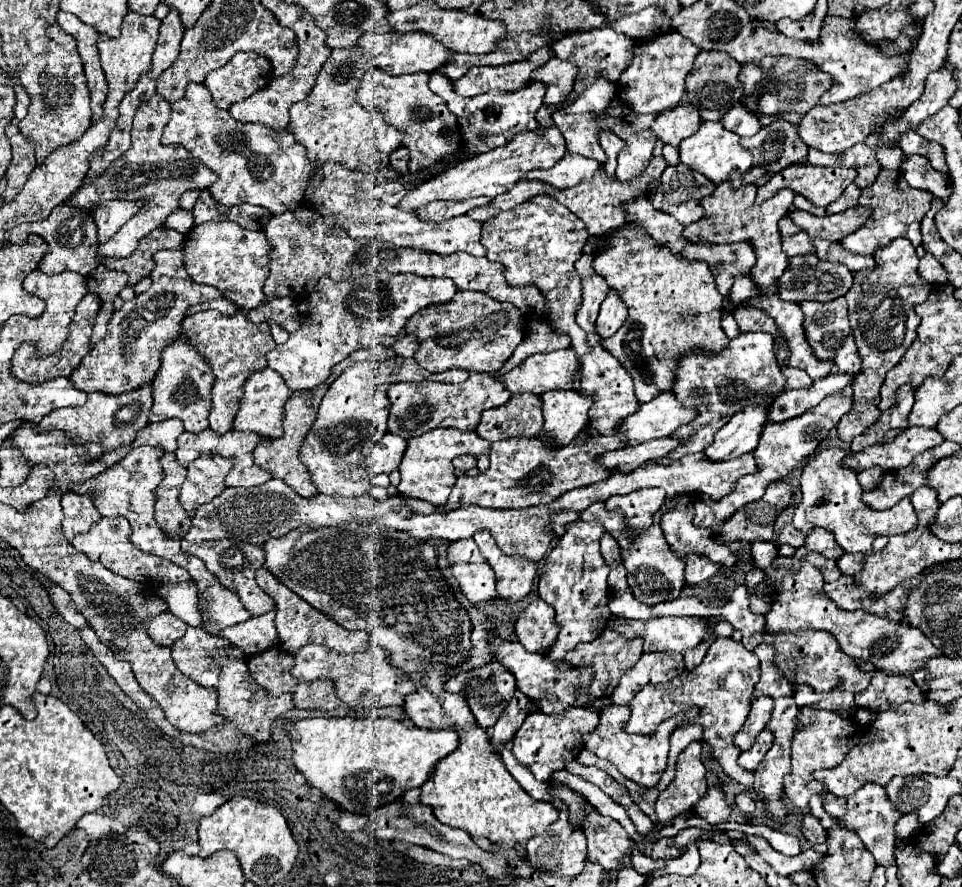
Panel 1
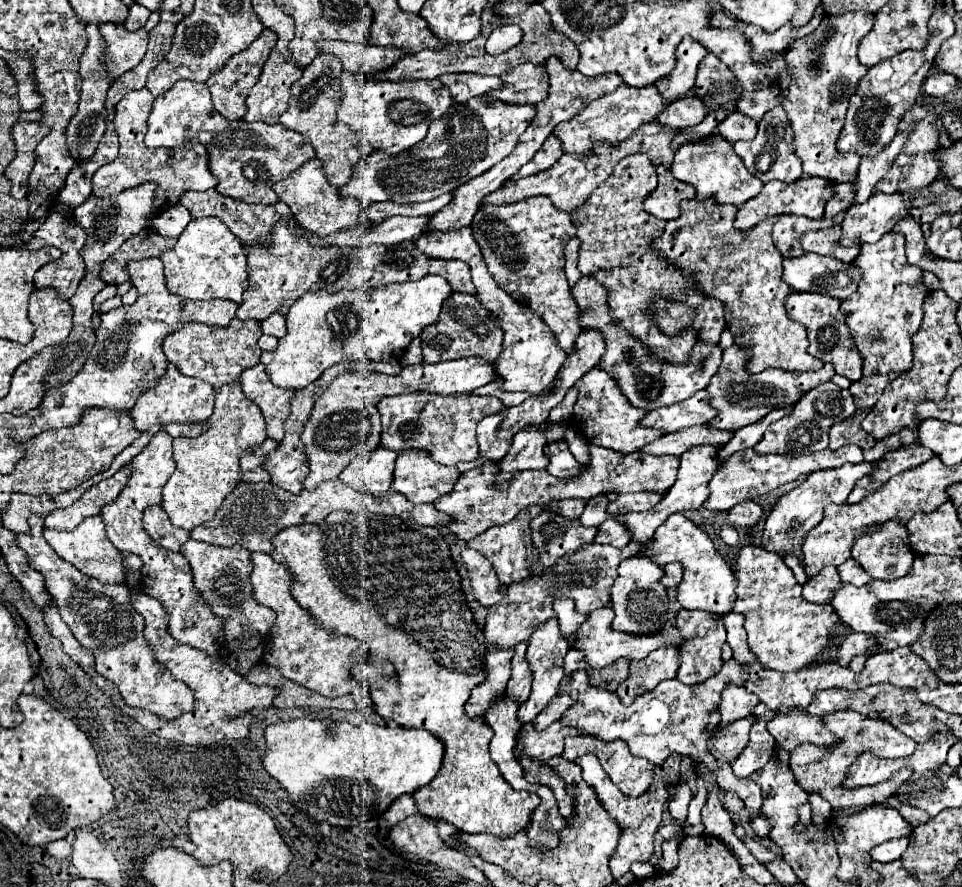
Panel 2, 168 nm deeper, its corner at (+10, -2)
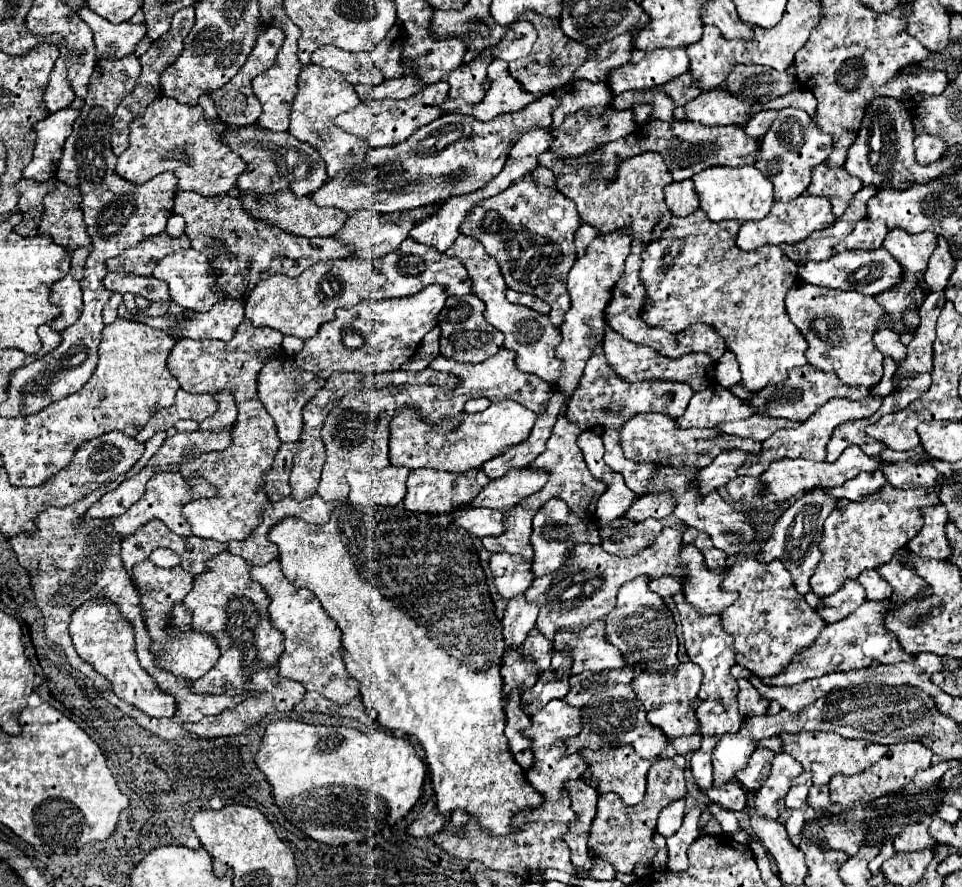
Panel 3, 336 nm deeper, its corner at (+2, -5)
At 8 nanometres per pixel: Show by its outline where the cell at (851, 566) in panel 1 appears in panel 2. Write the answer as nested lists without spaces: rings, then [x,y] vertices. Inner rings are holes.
[[[852,558],[846,560],[842,566],[838,566],[838,574],[840,574],[842,582],[852,584],[852,586],[866,586],[872,580],[870,574],[866,574],[866,570]]]

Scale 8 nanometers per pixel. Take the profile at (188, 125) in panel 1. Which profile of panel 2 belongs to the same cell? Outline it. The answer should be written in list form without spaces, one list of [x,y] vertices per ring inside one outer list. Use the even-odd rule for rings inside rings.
[[[190,80],[176,82],[166,94],[154,100],[144,142],[148,148],[202,142],[210,152],[210,172],[218,178],[216,190],[224,196],[254,204],[274,204],[278,196],[272,186],[298,170],[304,162],[314,160],[312,144],[302,134],[292,132],[282,124],[224,120],[212,106],[208,86]]]

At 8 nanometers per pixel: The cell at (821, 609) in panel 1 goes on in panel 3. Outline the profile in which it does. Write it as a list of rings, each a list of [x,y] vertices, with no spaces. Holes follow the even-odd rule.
[[[756,557],[740,559],[728,569],[724,589],[740,593],[740,597],[720,615],[724,629],[734,635],[736,663],[764,681],[780,675],[794,655],[808,649],[828,625],[816,609],[804,601],[804,595],[796,591],[790,573],[780,561],[762,563]]]

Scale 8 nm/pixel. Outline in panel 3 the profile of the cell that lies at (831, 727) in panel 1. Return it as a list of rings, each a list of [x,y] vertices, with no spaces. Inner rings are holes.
[[[918,741],[888,745],[888,753],[880,761],[870,765],[868,769],[856,773],[856,775],[838,773],[834,779],[830,779],[830,799],[834,803],[840,803],[842,807],[852,807],[856,803],[870,803],[884,795],[894,795],[894,793],[906,789],[912,783],[916,771],[930,767],[930,763],[932,763],[932,751]]]

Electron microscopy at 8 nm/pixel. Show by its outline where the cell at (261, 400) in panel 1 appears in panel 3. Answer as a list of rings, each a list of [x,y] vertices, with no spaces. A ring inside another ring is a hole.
[[[282,355],[276,357],[272,361],[268,361],[262,371],[258,373],[258,397],[264,403],[266,411],[272,415],[276,429],[278,429],[278,437],[282,439],[282,443],[288,441],[298,441],[300,433],[302,433],[302,407],[316,395],[316,391],[324,385],[324,381],[318,381],[312,375],[302,375],[294,369],[292,365],[292,357]]]

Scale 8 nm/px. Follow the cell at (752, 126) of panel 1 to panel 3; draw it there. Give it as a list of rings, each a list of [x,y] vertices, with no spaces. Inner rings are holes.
[[[760,111],[760,113],[756,113],[756,115],[752,115],[752,117],[748,119],[748,123],[744,125],[744,131],[746,131],[750,137],[760,139],[760,137],[764,137],[764,133],[770,129],[770,125],[772,125],[774,119],[776,119],[776,111]]]

